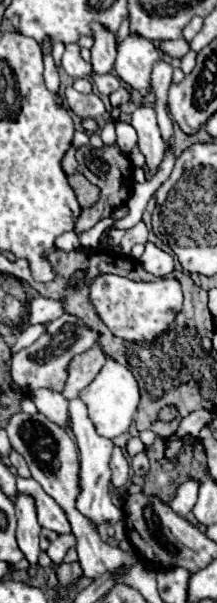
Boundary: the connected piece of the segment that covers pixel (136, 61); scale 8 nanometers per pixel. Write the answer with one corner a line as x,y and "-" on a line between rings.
128,35
118,45
118,57
116,57
116,75
136,89
142,97
146,97
152,91
150,75
154,63
160,59
158,47
148,39
138,39
136,35

